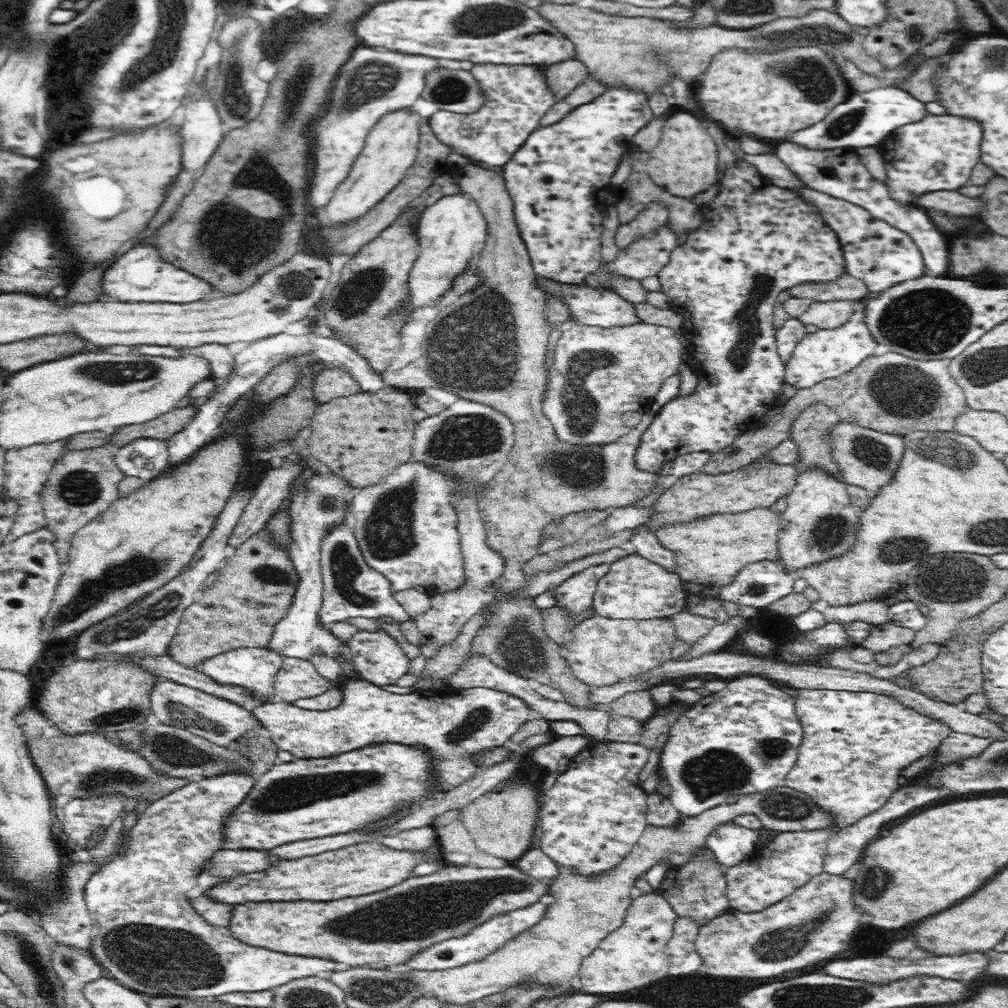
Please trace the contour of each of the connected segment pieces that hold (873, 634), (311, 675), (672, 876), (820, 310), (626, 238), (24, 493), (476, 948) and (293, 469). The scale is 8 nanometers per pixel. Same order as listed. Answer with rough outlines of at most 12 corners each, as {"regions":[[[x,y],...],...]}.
{"regions":[[[886,622],[872,625],[856,646],[884,652],[910,644],[915,631]],[[284,658],[275,674],[279,701],[292,704],[334,688],[310,659]],[[694,850],[656,886],[704,925],[730,909],[725,868]],[[815,301],[796,316],[804,326],[838,330],[859,301]],[[648,204],[632,222],[618,226],[616,244],[654,233],[667,223],[668,205]],[[65,440],[5,452],[16,516],[2,545],[46,528],[40,495]],[[540,901],[496,914],[404,963],[432,971],[480,960],[540,922]],[[283,459],[264,476],[226,540],[233,550],[264,528],[300,472]]]}

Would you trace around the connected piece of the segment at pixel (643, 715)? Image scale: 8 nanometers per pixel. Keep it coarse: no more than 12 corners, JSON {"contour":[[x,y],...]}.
{"contour":[[636,690],[611,705],[622,718],[643,722],[660,711],[649,690]]}

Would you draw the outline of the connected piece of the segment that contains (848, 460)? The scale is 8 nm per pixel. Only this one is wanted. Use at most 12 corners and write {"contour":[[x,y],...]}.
{"contour":[[848,421],[828,430],[847,485],[871,494],[892,481],[901,435]]}

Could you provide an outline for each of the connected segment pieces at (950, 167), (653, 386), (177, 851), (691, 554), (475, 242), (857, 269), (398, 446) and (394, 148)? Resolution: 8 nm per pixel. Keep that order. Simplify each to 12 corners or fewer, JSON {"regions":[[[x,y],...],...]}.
{"regions":[[[927,114],[878,145],[892,199],[963,188],[980,123]],[[572,323],[541,404],[558,441],[605,445],[688,346],[672,328]],[[249,772],[190,779],[91,876],[90,953],[152,997],[272,991],[334,961],[250,948],[178,900]],[[716,512],[655,529],[688,594],[718,598],[779,562],[782,512]],[[441,197],[420,217],[410,304],[434,304],[487,238],[477,203]],[[810,188],[845,272],[871,292],[925,275],[908,234]],[[414,399],[318,404],[308,454],[354,488],[411,458]],[[380,116],[323,209],[328,226],[367,214],[415,163],[424,119]]]}

